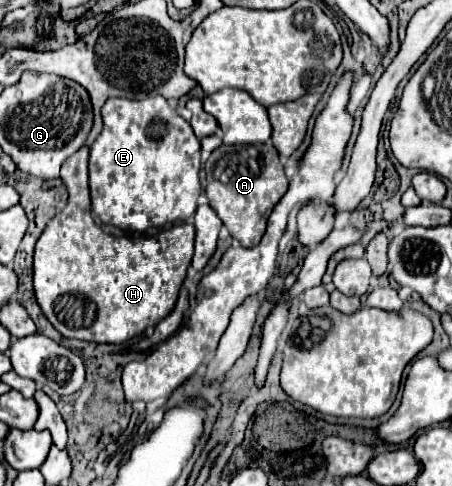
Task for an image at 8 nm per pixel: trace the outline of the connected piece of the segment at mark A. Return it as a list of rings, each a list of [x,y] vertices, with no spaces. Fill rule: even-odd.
[[[271,142],[265,144],[221,144],[205,162],[207,172],[207,188],[205,194],[209,204],[219,214],[223,226],[229,234],[245,248],[253,248],[261,242],[267,218],[273,206],[287,192],[287,176],[283,172],[283,164],[279,162],[277,150]]]

